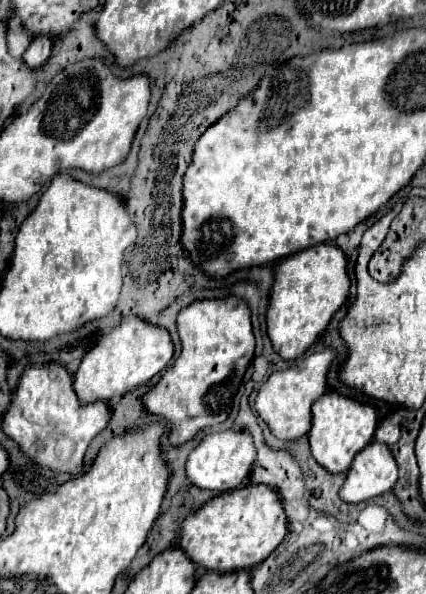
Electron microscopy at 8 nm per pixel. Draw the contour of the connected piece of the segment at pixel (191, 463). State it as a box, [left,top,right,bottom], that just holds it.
[187,428,255,494]

